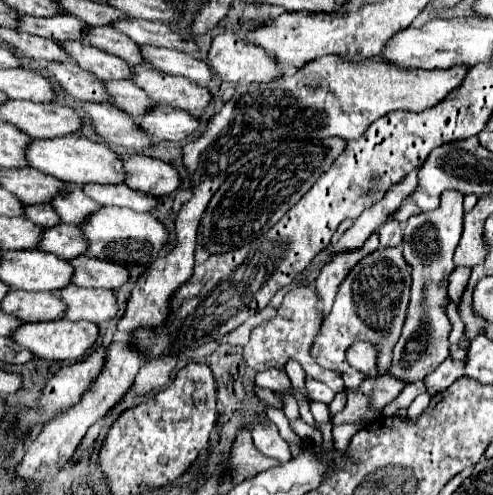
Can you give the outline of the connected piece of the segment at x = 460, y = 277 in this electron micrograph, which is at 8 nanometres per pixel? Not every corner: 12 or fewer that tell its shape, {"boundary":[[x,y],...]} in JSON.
{"boundary":[[456,266],[448,278],[448,296],[458,304],[470,268]]}

